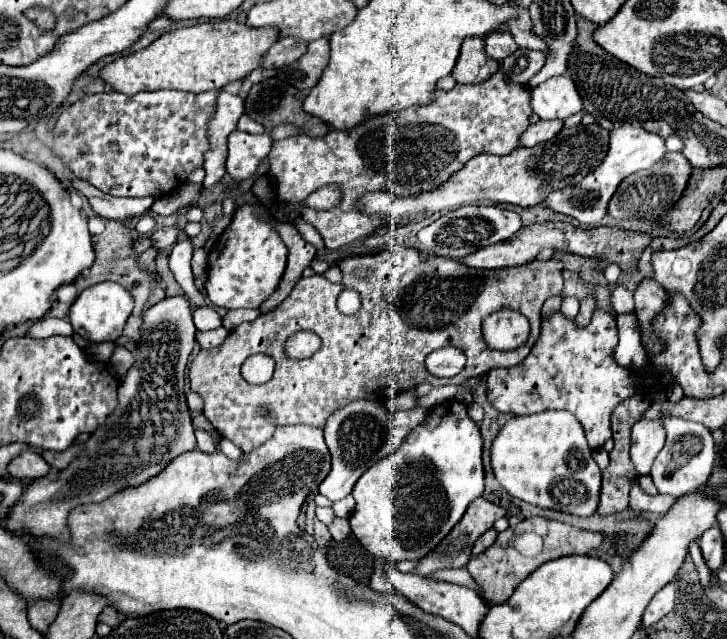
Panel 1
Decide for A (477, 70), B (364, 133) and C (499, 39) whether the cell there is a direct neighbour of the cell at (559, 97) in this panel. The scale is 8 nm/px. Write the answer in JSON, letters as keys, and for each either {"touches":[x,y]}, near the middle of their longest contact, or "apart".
{"A":"apart","B":{"touches":[530,101]},"C":"apart"}

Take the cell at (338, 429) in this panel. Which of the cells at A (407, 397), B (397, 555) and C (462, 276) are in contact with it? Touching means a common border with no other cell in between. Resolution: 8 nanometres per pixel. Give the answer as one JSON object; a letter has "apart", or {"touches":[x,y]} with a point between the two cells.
{"A":{"touches":[398,410]},"B":{"touches":[391,453]},"C":{"touches":[347,404]}}

